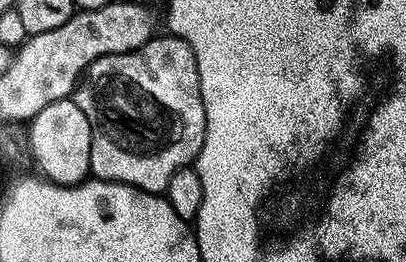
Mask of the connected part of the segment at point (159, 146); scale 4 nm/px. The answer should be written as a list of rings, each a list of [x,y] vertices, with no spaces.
[[[152,36],[141,48],[130,50],[124,54],[110,54],[104,58],[99,58],[92,66],[87,67],[85,81],[74,91],[73,101],[79,105],[81,112],[85,112],[85,116],[91,125],[89,160],[91,161],[91,174],[96,179],[105,182],[123,182],[127,186],[135,186],[139,190],[148,190],[150,194],[158,194],[166,191],[173,172],[192,165],[195,159],[199,157],[205,140],[207,121],[205,120],[205,104],[201,100],[201,84],[199,83],[199,73],[197,72],[197,60],[193,56],[193,48],[189,48],[189,44],[184,38],[166,37]]]

